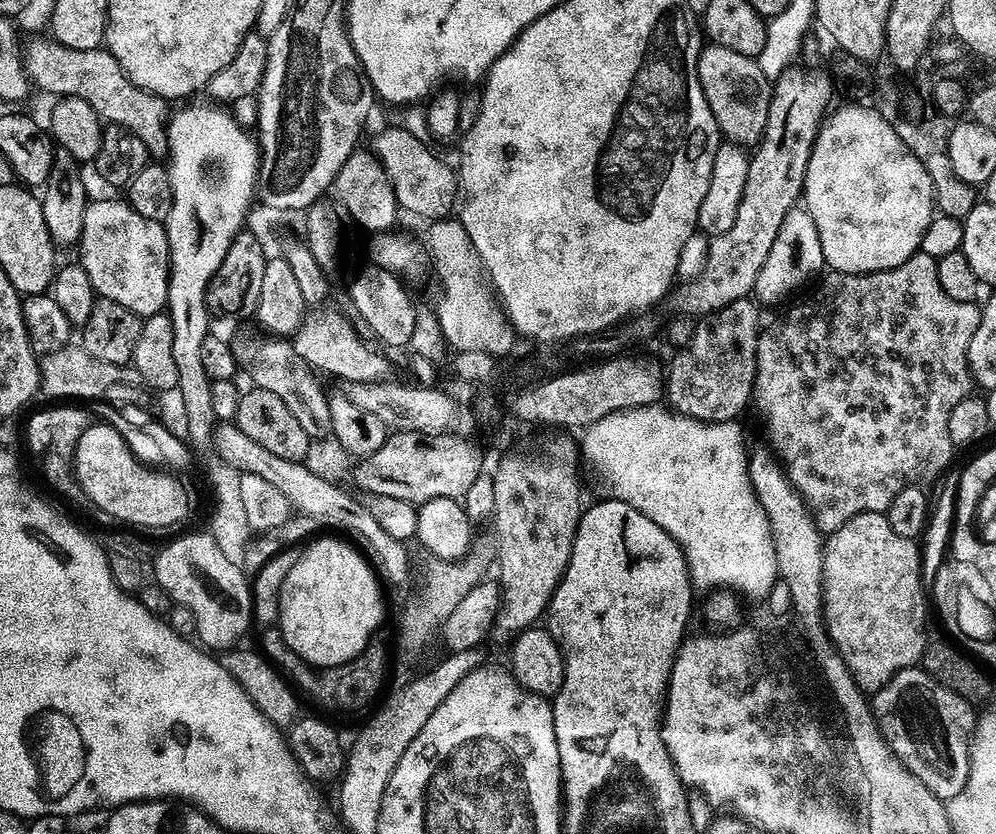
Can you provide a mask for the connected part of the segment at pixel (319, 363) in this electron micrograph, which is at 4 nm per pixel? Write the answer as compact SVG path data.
M312 310L305 315L299 331L294 334L296 352L317 373L329 372L332 376L344 380L345 385L374 384L384 380L392 380L392 364L380 352L364 345L362 337L347 320L334 312Z

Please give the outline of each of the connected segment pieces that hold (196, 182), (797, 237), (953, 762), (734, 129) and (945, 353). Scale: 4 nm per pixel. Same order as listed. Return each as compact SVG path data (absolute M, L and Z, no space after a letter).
M185 103L183 106L185 108L180 108L177 110L176 113L173 114L171 113L170 119L167 121L166 124L166 131L168 134L168 146L166 149L166 167L168 169L168 177L170 178L170 186L172 187L172 205L170 206L170 214L168 215L168 219L166 221L166 227L168 230L168 254L169 254L169 263L170 263L170 271L168 273L168 307L166 309L167 315L172 317L172 329L174 330L174 366L178 366L178 374L180 377L178 378L178 382L176 383L176 388L178 389L178 393L180 392L180 404L182 407L184 407L184 424L186 427L188 427L188 436L187 439L190 441L191 447L193 449L200 448L203 446L204 443L211 441L213 439L214 433L218 427L218 421L216 419L216 415L214 414L214 405L212 405L211 399L210 399L210 386L212 385L212 381L209 380L208 375L206 374L206 369L202 366L202 342L206 342L206 338L208 335L210 335L210 328L208 328L208 320L210 321L210 313L208 311L208 307L206 306L206 298L204 295L206 294L206 290L208 289L208 283L210 282L210 278L216 273L218 270L218 266L222 266L222 262L226 258L226 254L230 250L230 246L234 242L236 235L238 235L239 232L242 231L242 229L245 227L244 224L244 219L247 218L248 216L248 211L251 210L252 208L252 199L255 201L258 196L258 177L260 174L260 145L257 143L257 141L254 139L253 133L252 136L250 133L247 132L246 129L243 128L242 125L239 124L238 121L235 120L234 117L231 116L230 113L227 112L226 109L227 107L224 106L217 106L215 103L212 104L188 104Z
M794 207L786 214L786 219L774 238L774 245L771 246L755 280L753 295L761 305L776 304L804 285L821 269L823 271L824 267L821 239L818 238L818 228L814 225L813 216L806 208Z
M920 666L903 668L894 674L894 678L871 697L872 709L894 754L898 754L901 762L938 799L947 802L953 800L968 781L968 754L978 716L973 705L939 684L932 672L922 669Z
M708 42L700 49L698 82L706 94L706 102L718 122L721 133L729 141L752 146L759 141L766 130L766 114L772 101L772 87L766 75L759 68L756 58L726 50L726 46Z
M915 252L902 266L894 266L881 272L864 272L860 276L845 272L827 273L828 277L816 288L816 296L796 304L788 312L784 324L773 332L761 331L756 347L756 386L755 395L760 396L764 412L768 415L768 426L772 440L780 447L779 455L785 464L789 479L804 497L811 514L816 519L821 533L831 534L850 518L863 512L887 513L894 494L908 484L923 485L924 480L932 480L941 475L952 463L954 445L950 442L950 410L970 395L974 388L972 373L968 370L970 338L980 325L980 308L970 302L954 302L938 282L938 266L930 254Z

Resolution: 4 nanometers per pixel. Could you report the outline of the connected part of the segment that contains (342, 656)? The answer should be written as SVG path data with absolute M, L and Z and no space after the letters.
M324 538L313 539L301 551L298 563L286 574L278 621L290 650L318 669L350 662L362 654L384 624L384 596L372 564L351 543L320 539Z

